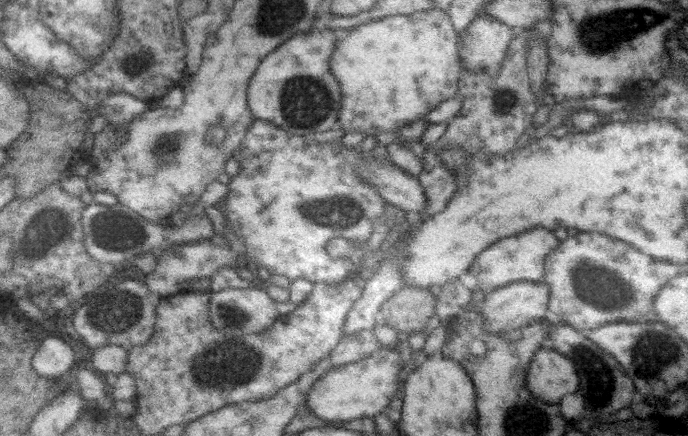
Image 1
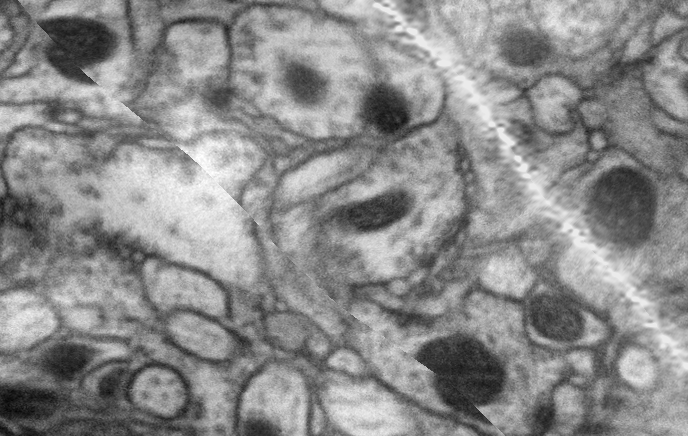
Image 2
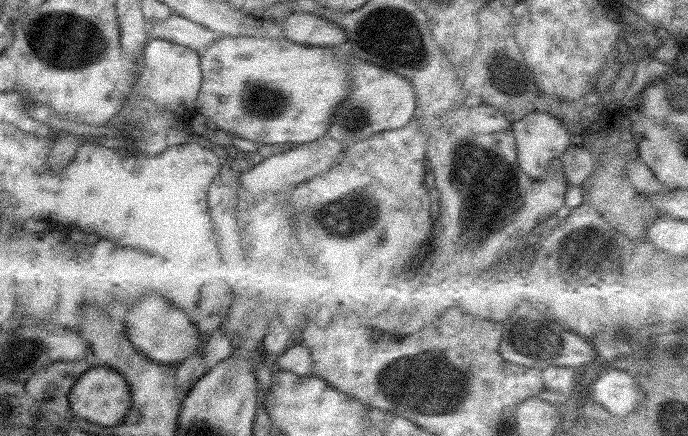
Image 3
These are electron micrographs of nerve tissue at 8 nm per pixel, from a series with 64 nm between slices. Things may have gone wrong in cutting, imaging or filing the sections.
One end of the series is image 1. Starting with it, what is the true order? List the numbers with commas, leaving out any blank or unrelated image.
1, 2, 3

